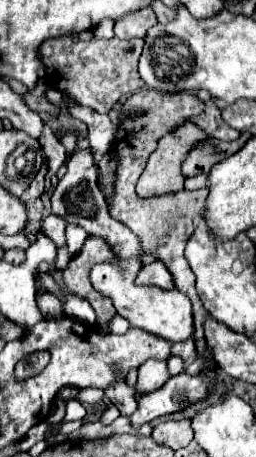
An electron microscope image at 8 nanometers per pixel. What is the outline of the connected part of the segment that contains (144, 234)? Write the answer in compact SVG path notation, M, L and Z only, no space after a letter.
M154 89L148 91L140 91L132 97L128 97L122 103L124 111L142 111L142 115L134 115L134 117L126 117L124 121L120 121L118 125L118 133L116 139L110 147L110 153L118 159L118 167L116 167L116 177L114 177L114 193L108 197L108 211L114 219L122 221L138 239L142 245L142 251L164 261L164 265L168 267L168 271L174 277L174 285L186 293L192 301L194 307L194 339L196 339L196 349L200 355L210 355L208 345L204 341L204 331L202 331L202 323L206 317L206 309L202 307L200 297L196 295L194 289L194 273L190 271L186 259L184 259L184 247L186 241L190 239L194 225L192 219L204 209L206 203L206 189L196 189L196 191L180 191L180 193L162 193L162 195L154 195L154 197L138 197L134 187L136 181L148 161L148 155L156 149L160 137L164 137L166 133L172 133L174 129L178 129L180 125L184 125L186 121L190 121L192 117L198 117L198 113L204 111L204 103L194 95L194 93L158 93Z

